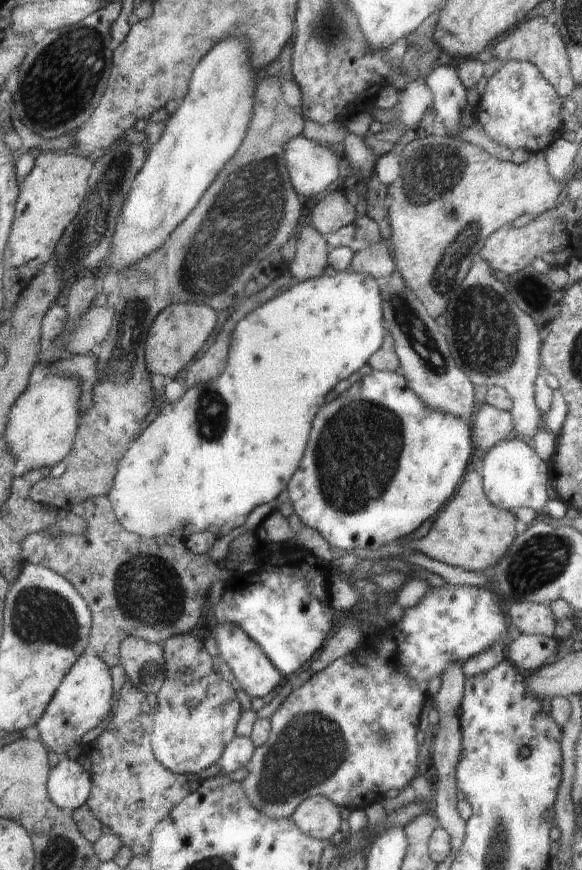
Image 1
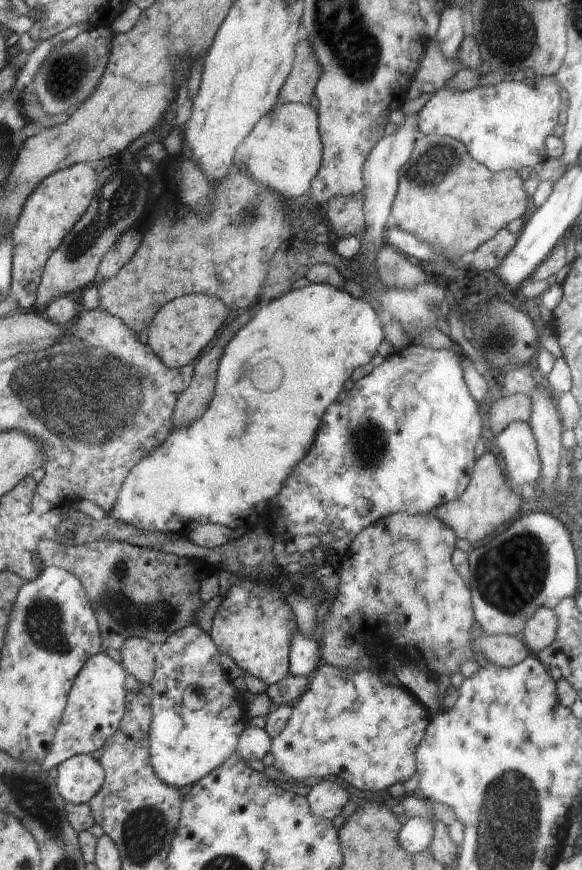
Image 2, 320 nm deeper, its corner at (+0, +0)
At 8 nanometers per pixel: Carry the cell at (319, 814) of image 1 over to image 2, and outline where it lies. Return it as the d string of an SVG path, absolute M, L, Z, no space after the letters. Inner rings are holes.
M324 780L315 784L307 795L311 811L318 816L332 820L342 812L344 804L350 800L348 792L334 780Z

